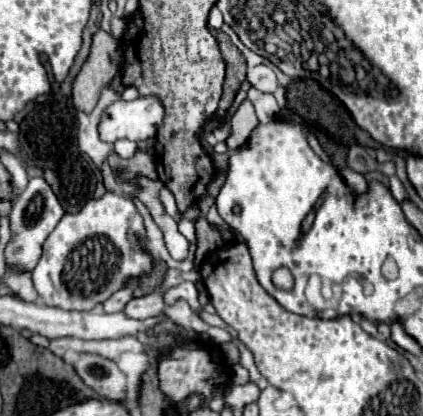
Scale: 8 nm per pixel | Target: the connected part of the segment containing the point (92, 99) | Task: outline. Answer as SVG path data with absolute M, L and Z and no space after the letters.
M98 30L92 36L92 46L86 62L72 82L72 102L76 110L88 112L96 106L100 90L120 70L120 44L108 32Z

